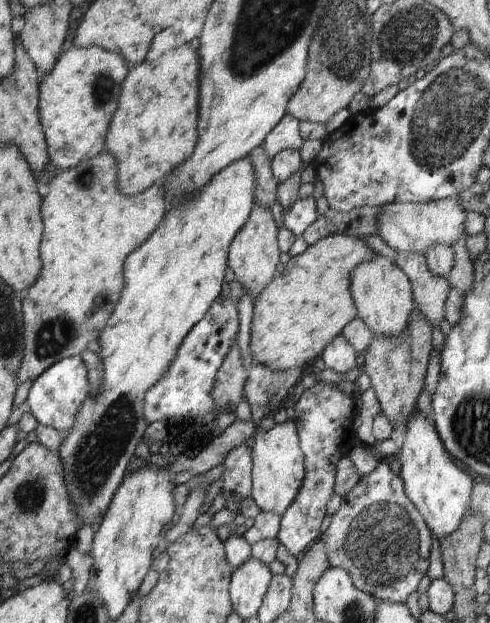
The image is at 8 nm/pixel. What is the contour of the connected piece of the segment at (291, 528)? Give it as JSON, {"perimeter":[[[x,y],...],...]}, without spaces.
{"perimeter":[[[307,383],[300,400],[294,408],[294,424],[303,453],[305,476],[302,486],[289,508],[282,514],[278,542],[282,543],[290,555],[299,558],[321,535],[320,527],[327,516],[330,498],[335,494],[335,478],[338,462],[349,455],[355,445],[359,445],[354,421],[357,416],[352,396],[338,390],[332,383]]]}

